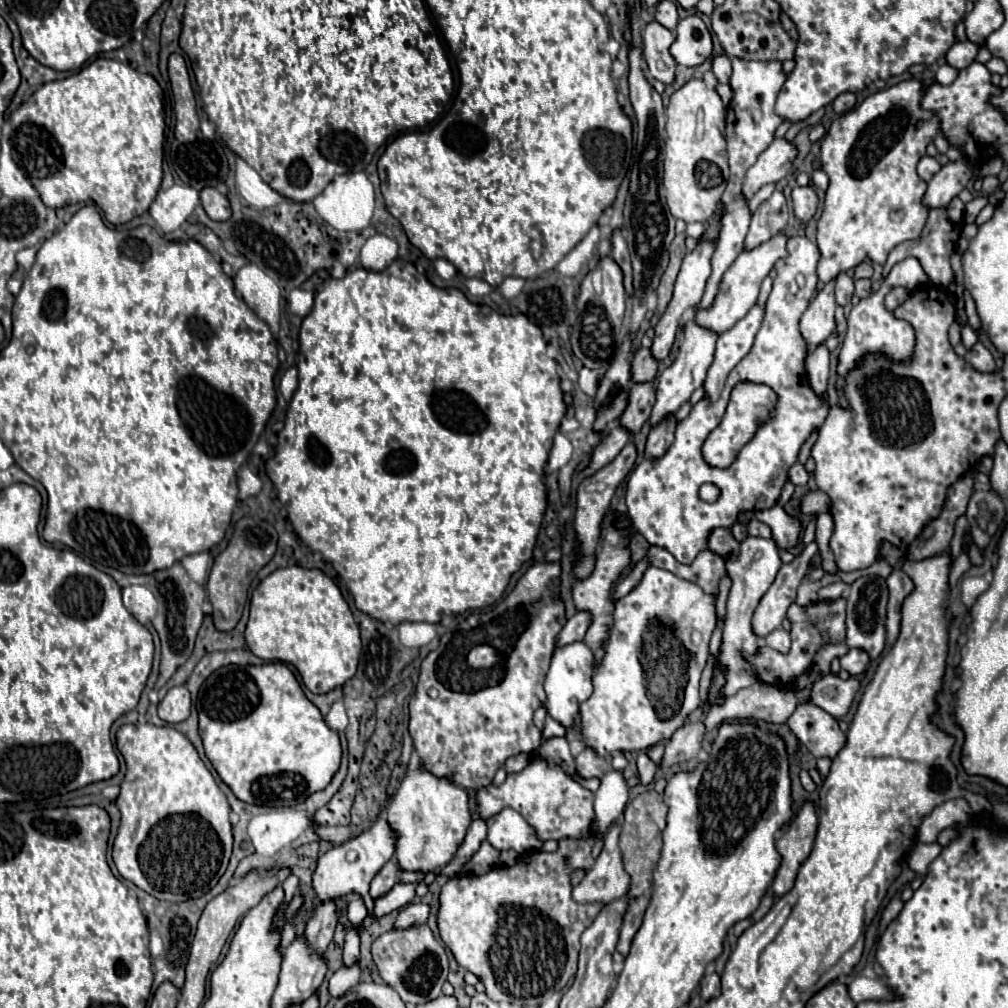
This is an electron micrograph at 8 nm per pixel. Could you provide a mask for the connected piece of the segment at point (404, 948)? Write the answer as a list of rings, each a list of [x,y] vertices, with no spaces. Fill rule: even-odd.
[[[428,925],[410,927],[404,931],[388,931],[372,943],[372,957],[380,977],[390,985],[404,1003],[422,1005],[440,995],[448,975],[448,957],[444,947],[436,941]]]

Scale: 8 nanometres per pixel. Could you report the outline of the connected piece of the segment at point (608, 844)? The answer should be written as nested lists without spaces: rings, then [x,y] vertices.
[[[612,825],[604,835],[604,849],[594,861],[592,869],[572,889],[572,897],[578,903],[610,903],[622,897],[628,889],[630,877],[622,867],[622,855],[618,849],[620,827]]]

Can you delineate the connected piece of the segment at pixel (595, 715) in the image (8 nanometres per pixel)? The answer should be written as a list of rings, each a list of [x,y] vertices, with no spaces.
[[[648,567],[640,583],[616,601],[614,629],[600,667],[594,669],[594,693],[580,705],[582,733],[588,747],[610,759],[612,751],[646,751],[658,741],[672,737],[688,715],[698,709],[698,681],[708,657],[708,643],[716,627],[714,597],[702,593],[698,585],[676,577],[670,571]]]

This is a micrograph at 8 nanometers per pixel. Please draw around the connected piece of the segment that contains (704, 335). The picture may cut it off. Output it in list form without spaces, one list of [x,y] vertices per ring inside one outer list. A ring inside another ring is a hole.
[[[690,319],[684,325],[684,341],[680,343],[680,355],[678,359],[658,377],[658,385],[656,385],[656,403],[652,409],[652,415],[648,419],[648,423],[654,427],[656,423],[660,423],[664,417],[674,415],[682,403],[690,401],[690,395],[702,387],[704,379],[706,379],[706,369],[710,367],[710,361],[714,359],[714,345],[716,345],[716,333],[710,333],[708,329],[702,329],[698,325],[694,325],[694,319]]]

